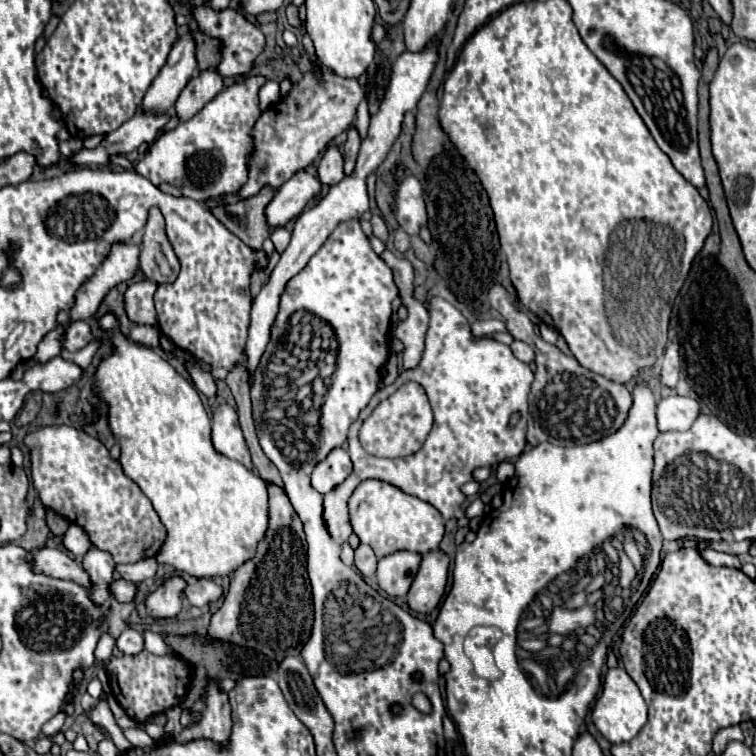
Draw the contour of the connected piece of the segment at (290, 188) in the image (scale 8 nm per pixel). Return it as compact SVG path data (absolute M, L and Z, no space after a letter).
M306 169L296 171L276 193L266 209L268 225L284 227L290 219L298 217L308 199L318 197L318 179Z

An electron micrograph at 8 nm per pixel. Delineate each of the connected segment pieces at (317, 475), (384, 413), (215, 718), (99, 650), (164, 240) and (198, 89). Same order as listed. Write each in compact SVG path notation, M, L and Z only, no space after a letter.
M332 449L332 453L320 461L312 471L312 487L326 495L338 487L352 473L352 461L346 449Z
M408 383L408 385L402 385L384 403L380 403L370 415L370 419L364 421L360 429L360 441L370 455L404 457L404 455L416 453L424 445L430 429L432 429L432 409L428 405L426 393L424 389L420 389L420 385Z
M210 681L206 687L206 709L202 711L202 719L196 725L188 725L178 737L176 743L190 743L198 739L212 739L218 745L228 747L232 731L230 705L228 695L218 691L218 681Z
M104 631L102 633L102 637L100 637L100 641L98 641L98 647L96 647L96 661L98 663L104 663L104 661L108 661L110 657L112 657L112 649L114 649L114 645L116 645L116 639L108 633L108 631Z
M156 207L150 209L148 223L144 227L142 249L140 249L140 269L148 279L156 283L172 283L176 281L180 271L180 263L164 231L164 217Z
M216 69L200 71L188 85L182 89L180 97L176 99L176 113L182 121L194 117L210 99L214 99L224 87L224 79Z

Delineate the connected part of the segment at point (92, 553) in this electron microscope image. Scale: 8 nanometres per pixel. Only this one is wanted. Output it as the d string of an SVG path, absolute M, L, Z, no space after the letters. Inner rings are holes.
M90 547L90 551L84 555L82 567L90 575L90 581L92 581L92 587L88 589L90 599L96 605L104 607L106 601L112 597L110 595L110 585L112 585L112 573L116 569L114 559L108 557L108 553L104 553L96 547Z

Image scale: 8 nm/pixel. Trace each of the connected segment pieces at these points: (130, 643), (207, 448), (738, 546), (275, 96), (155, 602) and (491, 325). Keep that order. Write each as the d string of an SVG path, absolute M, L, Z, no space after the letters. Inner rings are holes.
M128 627L122 631L122 635L118 637L118 649L126 655L138 655L144 649L144 641L142 641L142 633L138 633L136 629Z
M104 313L98 319L98 325L110 337L112 355L100 361L94 373L92 391L108 405L108 427L120 445L120 465L124 473L138 483L166 527L166 541L156 553L158 563L172 565L176 571L194 577L230 575L248 557L252 557L260 537L264 537L264 529L268 527L266 483L238 461L216 453L210 441L208 413L192 383L178 375L154 349L142 347L124 335L114 313Z
M752 539L738 541L738 543L734 543L732 547L720 547L720 543L712 543L714 549L718 549L718 551L726 551L726 553L732 553L732 555L742 555L742 553L746 553L746 551L750 549L750 545L752 545Z
M268 81L262 89L260 89L260 107L262 111L266 111L270 105L274 105L280 99L280 87L278 81Z
M172 575L158 587L154 593L148 595L146 607L152 617L176 617L182 609L186 581L180 575Z
M476 321L476 323L472 323L474 335L490 335L490 333L506 331L506 324L502 321Z

